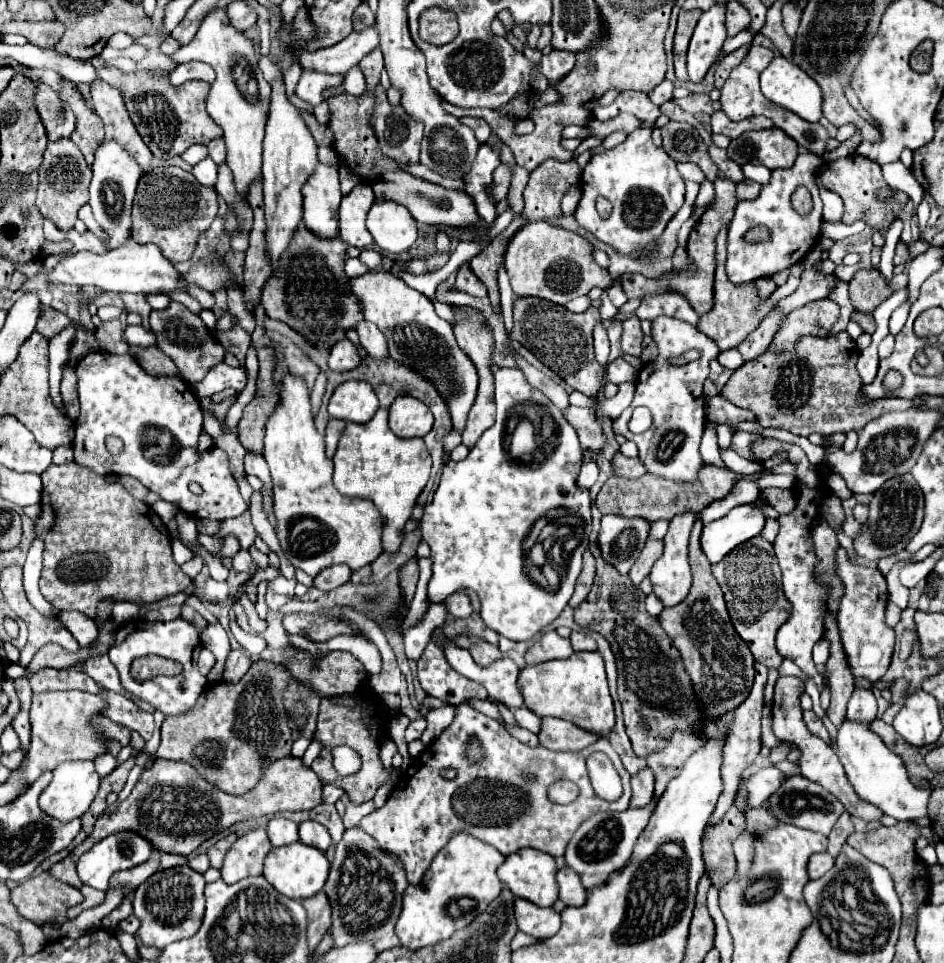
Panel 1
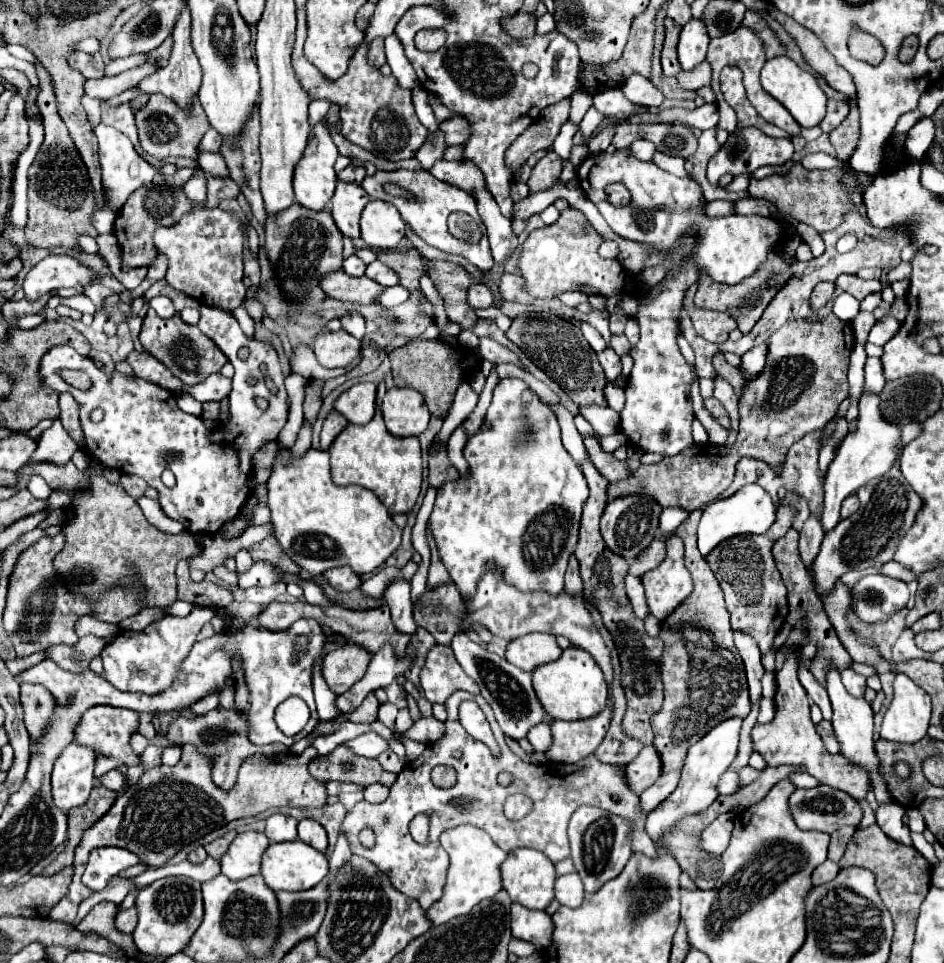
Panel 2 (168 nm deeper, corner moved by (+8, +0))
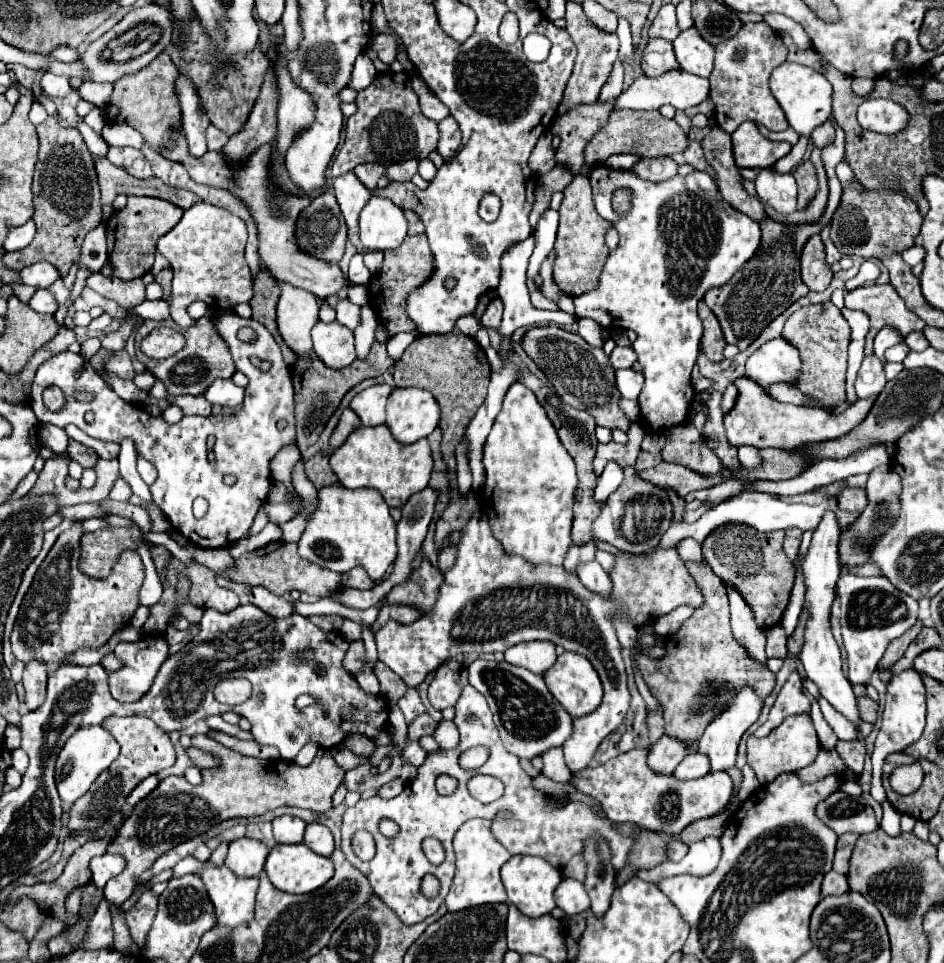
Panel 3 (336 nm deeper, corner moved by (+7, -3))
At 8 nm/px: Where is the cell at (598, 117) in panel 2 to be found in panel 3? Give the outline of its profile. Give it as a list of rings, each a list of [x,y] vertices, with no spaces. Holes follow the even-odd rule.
[[[673,69],[659,79],[651,79],[651,77],[635,79],[635,83],[627,91],[623,91],[619,97],[615,97],[613,111],[617,111],[617,109],[657,109],[661,105],[671,105],[675,109],[687,109],[687,107],[697,105],[703,99],[707,99],[707,95],[709,95],[709,79],[695,77],[683,69]]]

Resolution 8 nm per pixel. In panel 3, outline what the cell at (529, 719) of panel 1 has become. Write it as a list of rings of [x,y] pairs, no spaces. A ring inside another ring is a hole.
[[[553,747],[553,749],[547,749],[547,753],[543,753],[543,775],[559,783],[569,783],[571,771],[565,765],[561,747]]]

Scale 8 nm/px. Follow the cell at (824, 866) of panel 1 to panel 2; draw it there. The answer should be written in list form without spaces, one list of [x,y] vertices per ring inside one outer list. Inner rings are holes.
[[[826,860],[826,864],[820,864],[814,874],[812,874],[812,882],[814,886],[822,886],[822,884],[828,884],[830,880],[834,880],[834,876],[838,876],[840,868],[838,864],[834,864],[832,860]]]

